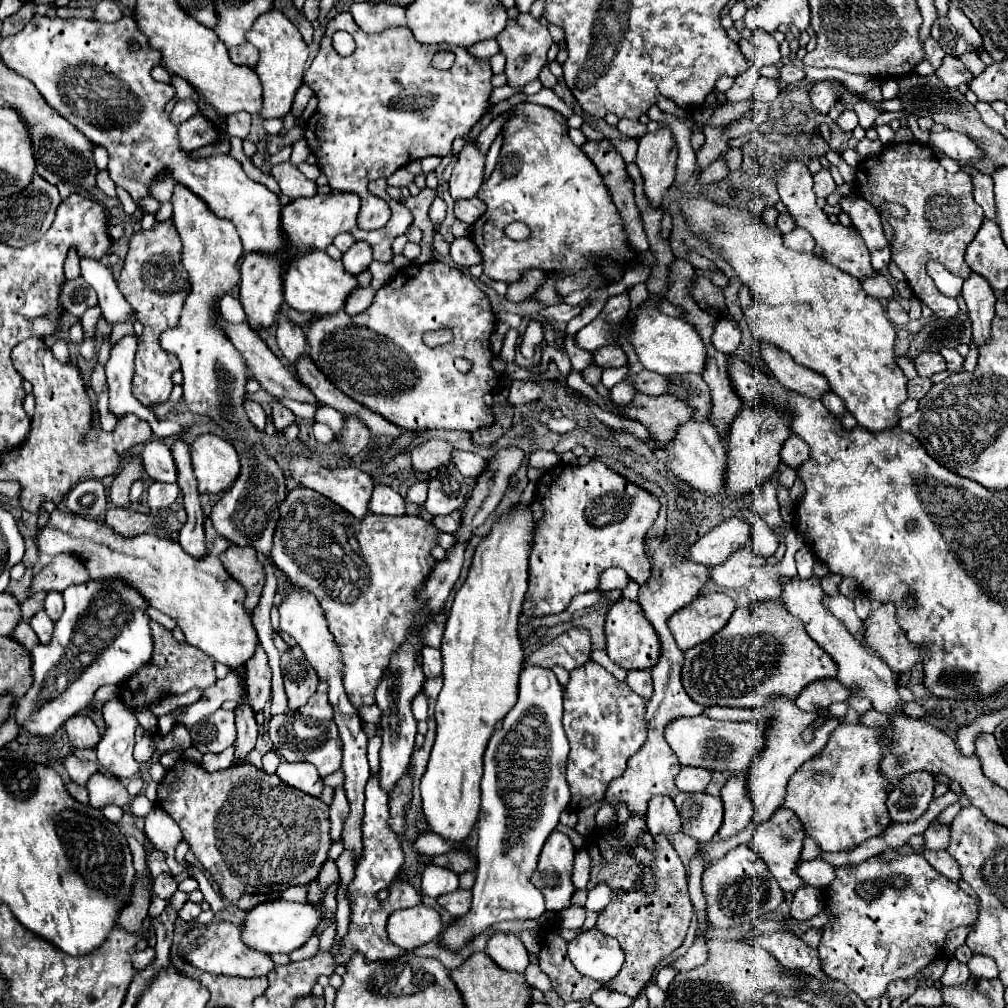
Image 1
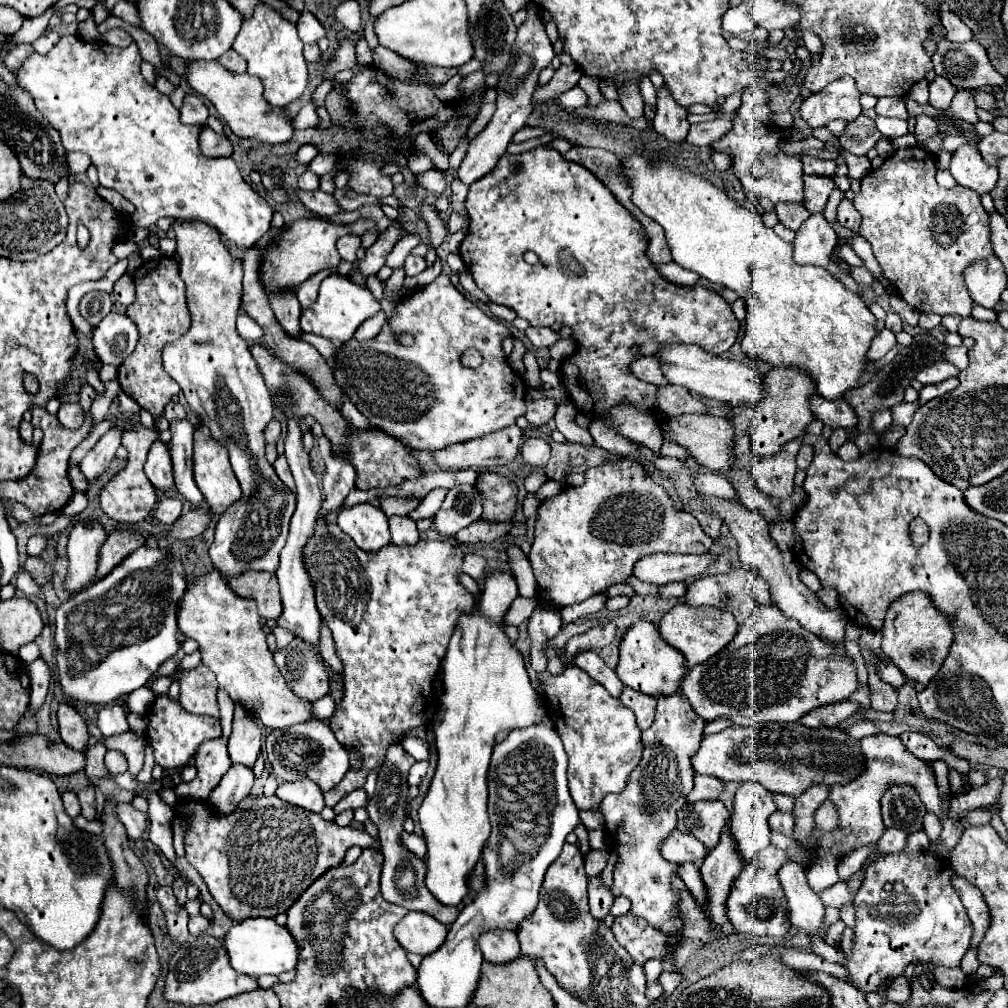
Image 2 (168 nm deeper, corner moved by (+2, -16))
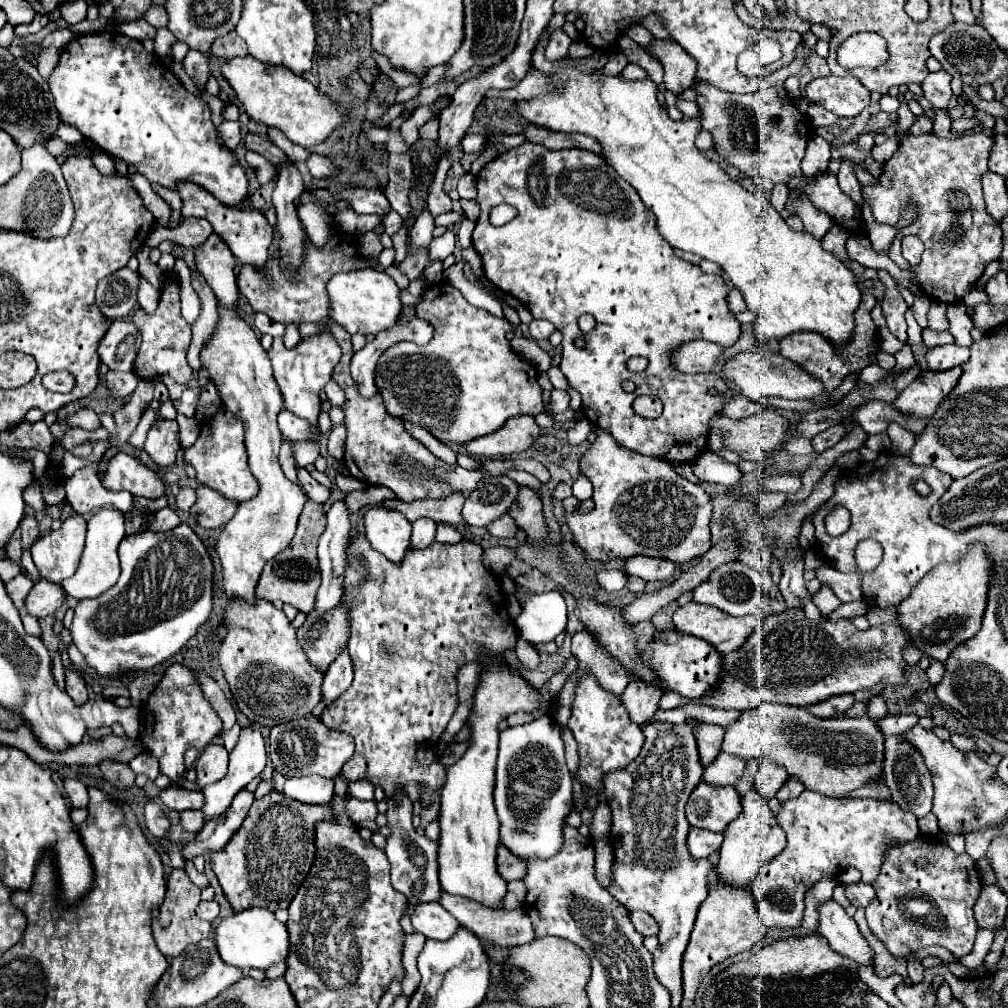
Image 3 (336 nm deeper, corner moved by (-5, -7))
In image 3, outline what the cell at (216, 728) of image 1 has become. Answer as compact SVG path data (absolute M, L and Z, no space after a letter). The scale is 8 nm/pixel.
M217 743L207 745L199 755L199 759L195 761L195 769L197 769L195 783L199 785L199 789L223 779L227 775L227 763L229 763L229 753L223 745Z

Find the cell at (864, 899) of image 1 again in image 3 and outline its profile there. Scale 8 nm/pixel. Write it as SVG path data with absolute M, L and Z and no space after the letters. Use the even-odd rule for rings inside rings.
M917 837L911 843L891 847L879 869L877 879L871 883L875 887L875 899L865 907L867 923L871 933L885 945L885 949L895 957L907 957L921 947L941 945L949 949L957 959L971 953L977 921L973 917L973 905L981 893L981 879L977 873L975 859L967 853L955 853L945 843L935 837ZM925 859L925 867L917 867L917 861Z

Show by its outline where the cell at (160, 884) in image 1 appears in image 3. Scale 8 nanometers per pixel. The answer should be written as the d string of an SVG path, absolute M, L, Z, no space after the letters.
M173 869L169 879L167 879L167 895L163 905L159 907L159 911L155 913L153 919L153 935L155 935L155 943L159 947L159 951L167 957L177 957L189 943L199 943L201 939L205 939L211 931L211 923L203 923L197 915L195 915L195 907L199 905L199 895L201 891L189 881L185 869Z

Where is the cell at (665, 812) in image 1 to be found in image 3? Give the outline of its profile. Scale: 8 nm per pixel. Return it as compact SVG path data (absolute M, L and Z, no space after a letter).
M691 827L687 835L687 849L691 851L693 857L709 857L715 853L723 843L723 833L713 833L707 829L695 829Z

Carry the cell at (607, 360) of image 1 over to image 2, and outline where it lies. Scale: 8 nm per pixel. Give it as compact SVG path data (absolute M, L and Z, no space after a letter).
M648 356L648 358L638 358L636 362L632 362L632 372L644 380L644 382L650 382L650 384L656 384L656 386L666 386L670 384L664 374L662 374L662 368L660 368L660 358L658 356Z

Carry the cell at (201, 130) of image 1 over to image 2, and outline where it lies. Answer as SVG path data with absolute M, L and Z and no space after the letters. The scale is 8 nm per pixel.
M204 128L200 134L200 146L204 156L218 158L218 156L232 156L232 142L224 134L216 134L212 128Z

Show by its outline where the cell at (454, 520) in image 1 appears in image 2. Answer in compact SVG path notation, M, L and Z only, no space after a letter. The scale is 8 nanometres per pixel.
M478 520L478 522L472 522L468 528L460 530L456 534L456 538L462 542L462 544L474 544L474 542L496 542L498 538L506 536L506 532L510 530L512 524L490 524L490 522L484 522L484 520Z

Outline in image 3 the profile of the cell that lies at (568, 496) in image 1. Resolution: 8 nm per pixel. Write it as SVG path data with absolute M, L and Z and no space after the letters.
M595 429L597 437L591 443L591 449L580 460L580 470L593 470L593 509L591 511L579 511L577 497L563 499L563 513L569 525L569 531L573 533L573 543L583 549L583 555L589 561L611 561L619 557L635 557L635 555L647 555L647 557L663 557L671 559L677 565L683 565L691 559L699 559L705 551L711 547L711 535L709 535L709 517L711 517L711 497L695 483L681 479L671 463L667 459L659 457L647 457L639 455L637 451L631 451L615 439L611 439L609 431Z

